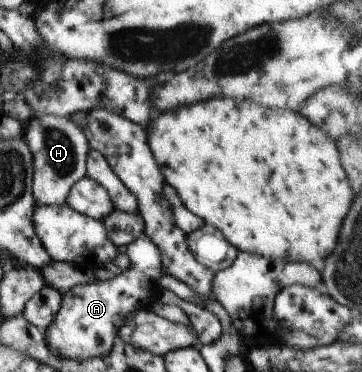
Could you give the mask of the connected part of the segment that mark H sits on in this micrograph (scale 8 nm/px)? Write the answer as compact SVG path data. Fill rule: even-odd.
M44 114L27 122L24 140L35 159L33 198L37 205L65 205L70 190L86 175L89 145L80 125L68 117Z

